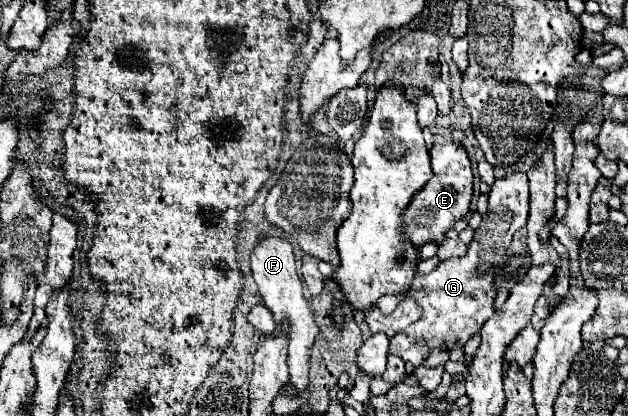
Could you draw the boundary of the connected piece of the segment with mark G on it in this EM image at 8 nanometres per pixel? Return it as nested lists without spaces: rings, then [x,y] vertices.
[[[512,172],[504,178],[498,178],[492,184],[490,198],[488,198],[488,212],[482,216],[480,226],[474,232],[472,242],[468,244],[468,252],[462,258],[452,258],[440,262],[430,274],[416,276],[410,290],[402,296],[382,296],[378,300],[378,308],[384,315],[390,315],[396,306],[412,296],[416,304],[422,308],[420,320],[410,324],[408,328],[400,330],[390,340],[390,354],[400,356],[404,362],[412,366],[422,364],[432,350],[454,350],[462,348],[472,336],[480,332],[480,326],[492,318],[494,310],[494,274],[496,264],[508,250],[512,242],[512,234],[526,224],[528,218],[528,178],[524,172]]]

